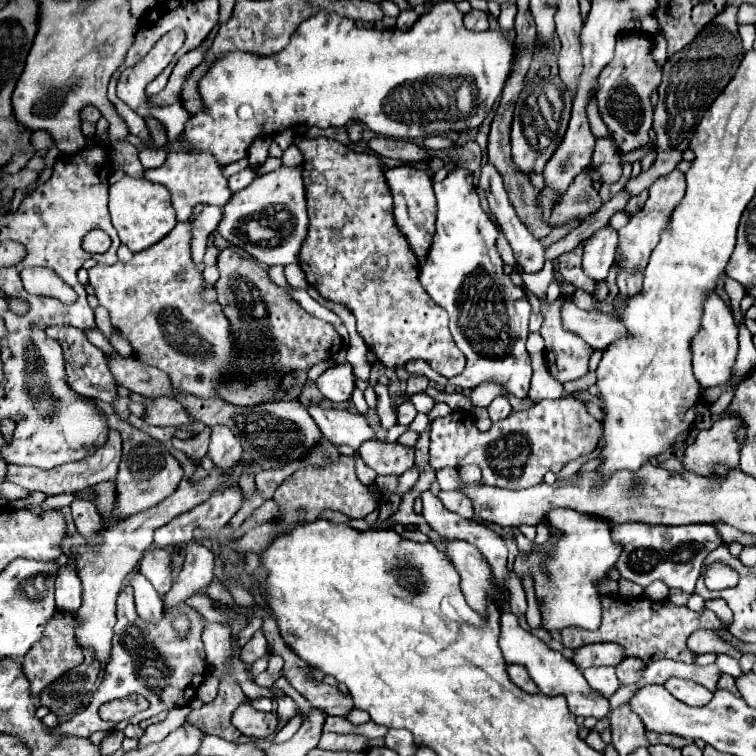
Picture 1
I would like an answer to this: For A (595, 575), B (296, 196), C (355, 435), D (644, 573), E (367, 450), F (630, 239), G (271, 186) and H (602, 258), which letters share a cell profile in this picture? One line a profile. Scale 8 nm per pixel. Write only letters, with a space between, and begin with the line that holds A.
A
B G
C
D
E
F
H

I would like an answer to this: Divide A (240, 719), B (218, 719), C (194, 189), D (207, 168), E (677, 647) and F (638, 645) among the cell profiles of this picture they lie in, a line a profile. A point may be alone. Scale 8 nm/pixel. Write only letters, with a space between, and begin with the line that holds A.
A
B
C D
E F

